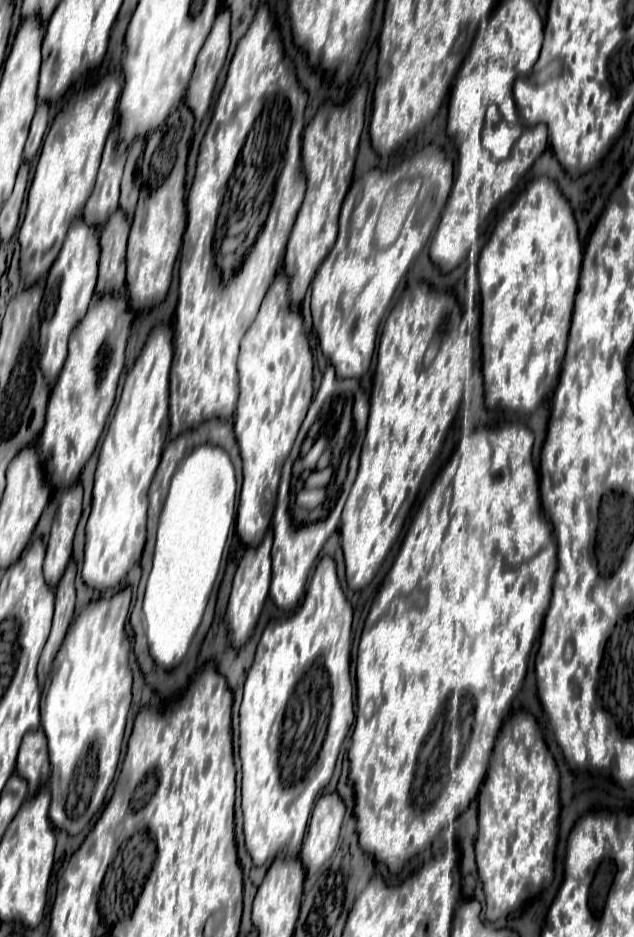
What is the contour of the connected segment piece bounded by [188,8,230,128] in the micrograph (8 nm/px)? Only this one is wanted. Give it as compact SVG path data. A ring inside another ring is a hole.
M222 8L212 24L212 30L204 46L200 48L200 54L196 58L196 70L192 72L192 82L188 86L188 108L196 118L194 128L198 128L198 124L210 110L210 98L214 92L218 72L222 70L222 64L226 60L228 46L230 46L230 12L228 8Z

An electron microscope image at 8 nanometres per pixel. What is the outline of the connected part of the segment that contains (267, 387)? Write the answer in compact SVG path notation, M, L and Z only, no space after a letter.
M282 270L276 272L276 278L272 280L272 286L268 286L268 294L264 296L264 302L260 304L260 310L252 326L246 330L240 342L238 388L240 388L240 396L238 396L236 414L234 414L234 434L238 440L240 458L242 458L242 490L240 490L240 502L238 502L236 532L244 544L256 546L262 540L272 520L276 490L280 482L280 470L312 400L310 346L302 328L302 316L298 314L298 310L292 308L292 302L288 296L288 276Z

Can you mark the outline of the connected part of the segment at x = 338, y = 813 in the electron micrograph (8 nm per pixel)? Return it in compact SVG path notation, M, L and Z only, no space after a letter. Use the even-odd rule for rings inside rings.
M338 792L322 794L312 808L312 818L308 822L308 834L300 850L300 860L306 872L316 872L334 852L340 836L340 826L346 806Z

